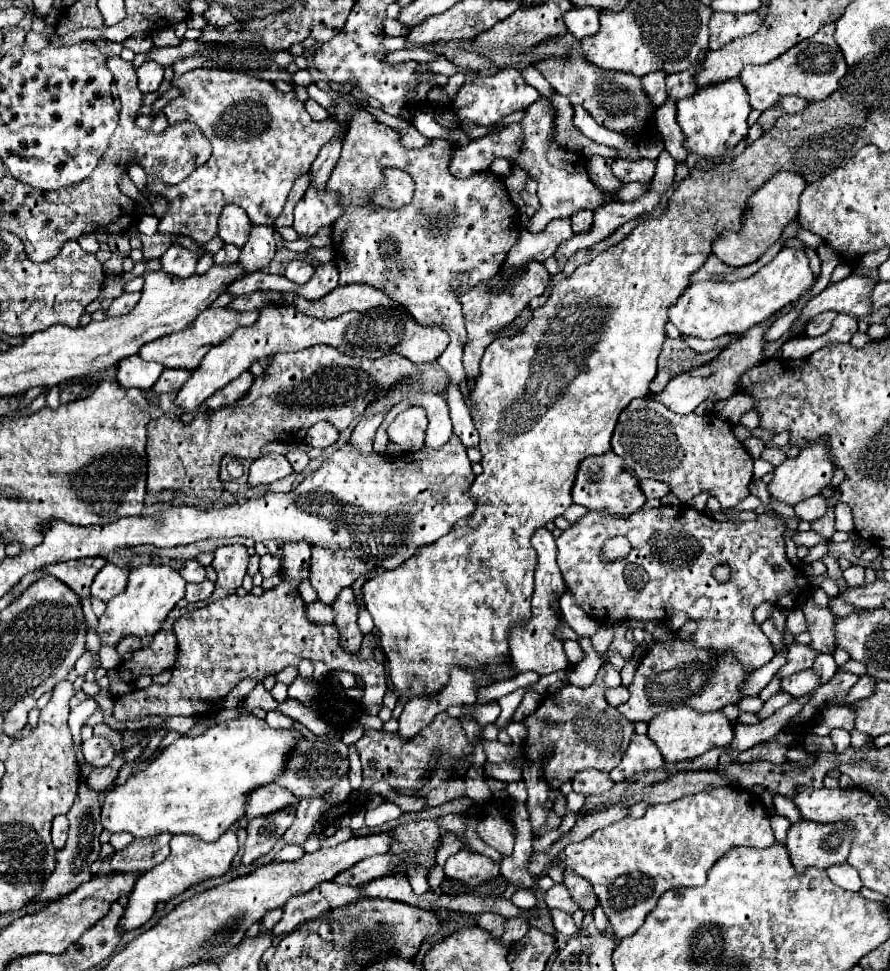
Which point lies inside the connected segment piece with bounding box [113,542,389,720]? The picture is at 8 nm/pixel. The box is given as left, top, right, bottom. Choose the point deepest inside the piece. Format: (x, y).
(234, 638)

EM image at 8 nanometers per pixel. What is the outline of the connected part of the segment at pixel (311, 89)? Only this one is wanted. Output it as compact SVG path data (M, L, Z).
M309 84L307 86L307 92L309 92L309 98L313 98L315 102L319 102L325 110L329 110L331 104L333 104L333 98L339 96L339 92L333 92L333 90L331 92L321 92L315 84Z

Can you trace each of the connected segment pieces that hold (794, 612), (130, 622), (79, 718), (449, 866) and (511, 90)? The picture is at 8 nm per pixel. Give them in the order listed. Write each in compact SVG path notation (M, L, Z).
M791 608L787 610L787 628L789 632L795 636L795 634L801 634L801 632L807 632L807 620L801 612L801 608Z
M143 564L129 572L127 588L119 596L111 598L107 602L105 614L99 618L97 632L101 636L101 644L115 646L123 636L135 634L135 636L153 636L157 628L161 628L161 622L167 618L169 610L175 608L175 604L185 596L185 578L179 570L165 566L165 564Z
M89 697L74 709L70 711L68 725L72 734L74 743L82 746L83 741L80 741L81 728L97 709L97 702L94 698Z
M459 850L457 854L447 858L445 876L461 880L469 886L477 886L479 882L485 882L489 878L499 876L499 862L495 862L483 854Z
M503 68L495 74L477 74L477 78L469 84L463 84L457 96L447 104L447 110L453 110L459 122L473 122L477 126L491 126L513 112L525 112L533 102L537 102L541 94L527 84L515 68Z

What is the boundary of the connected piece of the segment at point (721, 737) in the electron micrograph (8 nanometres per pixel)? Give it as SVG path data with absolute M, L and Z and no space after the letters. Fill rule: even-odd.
M681 706L681 708L667 710L661 716L655 716L655 720L649 722L647 736L657 744L659 752L663 754L663 758L667 762L677 762L677 760L701 756L717 746L729 746L735 732L733 732L731 720L727 720L727 716L723 712L701 714L701 712L695 712L693 708Z

